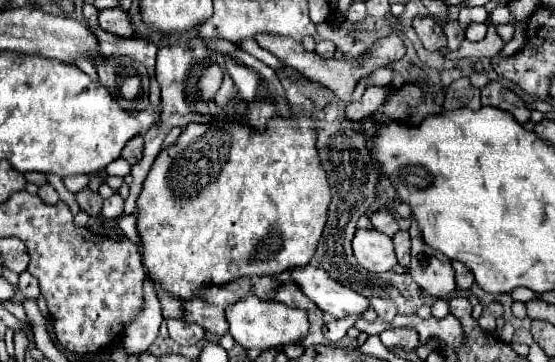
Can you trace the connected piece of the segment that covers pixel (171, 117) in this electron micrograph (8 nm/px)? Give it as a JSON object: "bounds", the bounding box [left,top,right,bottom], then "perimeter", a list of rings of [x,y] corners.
{"bounds":[120,38,214,216],"perimeter":[[[192,38],[184,44],[174,44],[174,46],[166,46],[158,52],[158,58],[156,58],[156,80],[160,84],[160,90],[162,90],[162,114],[160,114],[160,122],[156,126],[152,126],[146,136],[144,136],[144,152],[142,152],[142,158],[132,166],[132,176],[134,176],[134,182],[130,184],[130,196],[125,200],[124,212],[120,216],[132,214],[136,212],[136,198],[140,194],[140,186],[148,174],[148,170],[152,168],[158,152],[160,152],[160,144],[162,140],[166,138],[166,134],[174,128],[174,126],[180,126],[180,128],[186,128],[190,122],[200,122],[204,124],[206,122],[206,116],[200,116],[192,110],[188,110],[186,106],[186,72],[188,72],[188,58],[194,60],[194,58],[202,58],[204,56],[204,48],[208,50],[214,50],[212,46],[208,44],[214,44],[214,42],[202,42],[198,38]]]}

